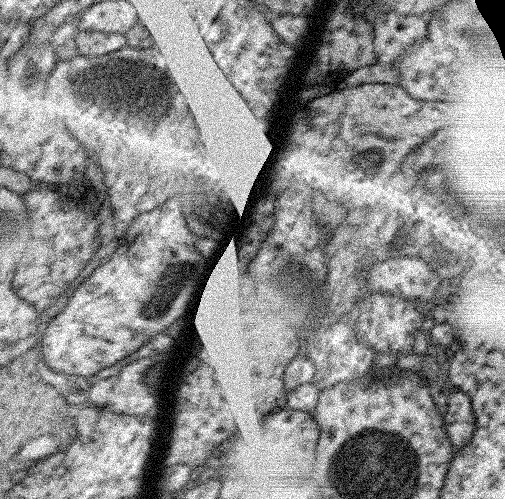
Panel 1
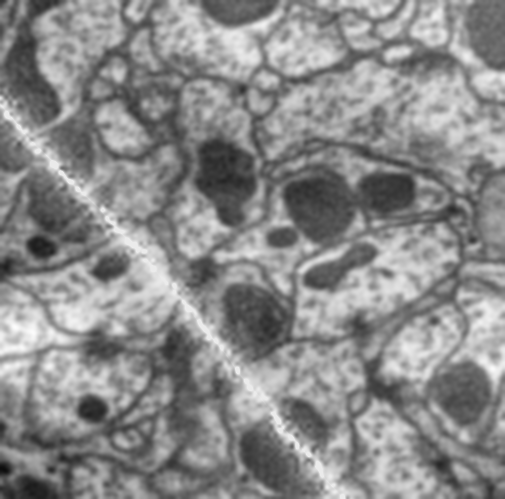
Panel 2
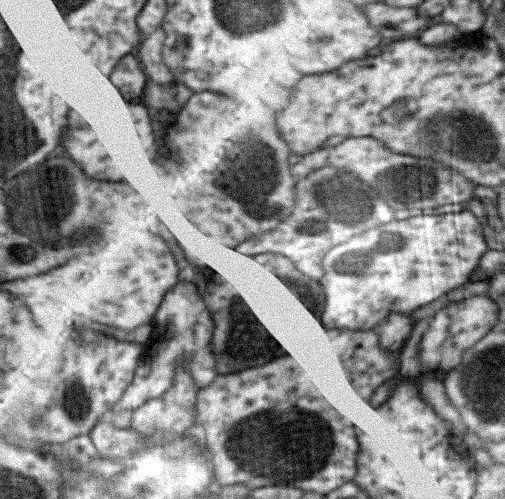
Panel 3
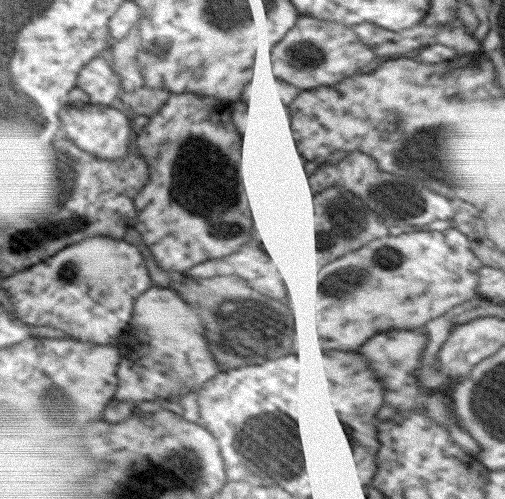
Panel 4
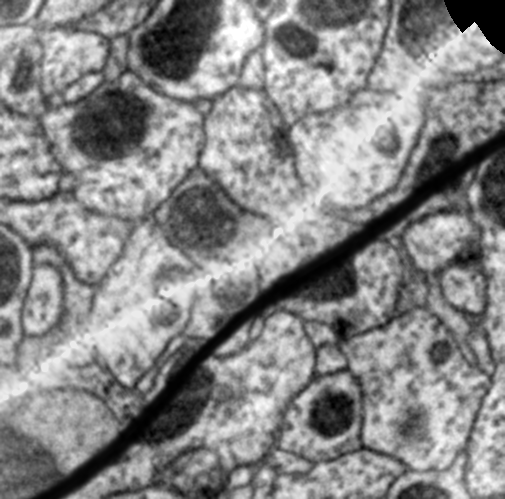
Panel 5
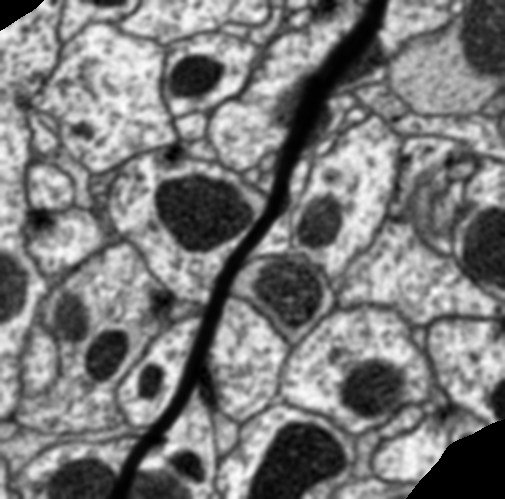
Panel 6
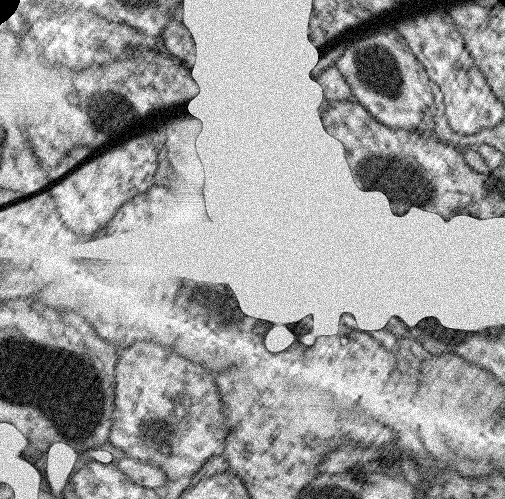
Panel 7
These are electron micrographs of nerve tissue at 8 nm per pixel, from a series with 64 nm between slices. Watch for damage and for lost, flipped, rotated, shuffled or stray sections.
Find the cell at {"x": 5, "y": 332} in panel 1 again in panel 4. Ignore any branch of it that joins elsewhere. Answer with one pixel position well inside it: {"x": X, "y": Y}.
{"x": 502, "y": 403}

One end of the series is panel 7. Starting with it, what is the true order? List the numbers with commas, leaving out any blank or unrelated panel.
7, 6, 5, 4, 3, 2, 1

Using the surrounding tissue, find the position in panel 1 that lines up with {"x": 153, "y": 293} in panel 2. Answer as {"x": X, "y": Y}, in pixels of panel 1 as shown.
{"x": 308, "y": 149}

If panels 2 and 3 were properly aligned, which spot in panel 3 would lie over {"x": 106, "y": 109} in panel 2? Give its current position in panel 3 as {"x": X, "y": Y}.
{"x": 91, "y": 139}

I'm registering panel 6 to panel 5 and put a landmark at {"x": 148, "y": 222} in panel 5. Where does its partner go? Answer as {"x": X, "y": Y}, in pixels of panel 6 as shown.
{"x": 341, "y": 290}

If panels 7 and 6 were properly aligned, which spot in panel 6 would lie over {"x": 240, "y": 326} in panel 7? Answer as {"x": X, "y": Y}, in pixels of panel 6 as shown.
{"x": 298, "y": 255}

